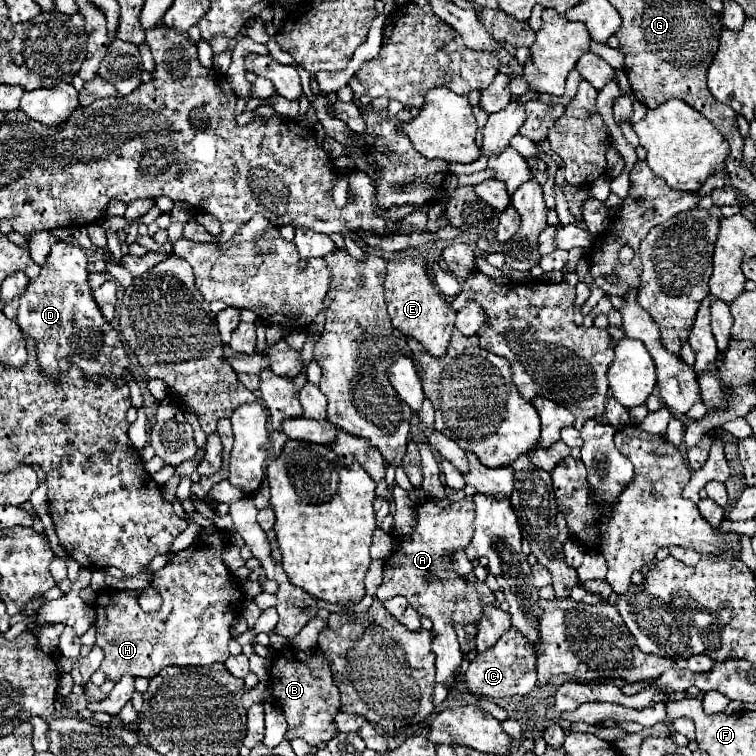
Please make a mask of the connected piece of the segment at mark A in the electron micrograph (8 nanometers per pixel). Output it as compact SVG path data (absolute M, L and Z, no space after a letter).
M463 499L453 503L449 509L437 507L433 501L425 501L417 509L419 523L417 529L403 541L397 543L397 551L385 561L385 577L375 597L379 601L401 595L415 607L415 611L433 621L433 633L437 635L433 641L433 651L437 655L437 683L445 685L449 693L455 691L455 671L463 661L463 651L459 647L457 635L453 631L453 623L457 621L479 621L483 615L483 605L495 603L495 595L489 591L485 583L467 583L461 575L451 569L451 559L457 549L467 547L473 537L473 519L475 519L475 503L471 499Z

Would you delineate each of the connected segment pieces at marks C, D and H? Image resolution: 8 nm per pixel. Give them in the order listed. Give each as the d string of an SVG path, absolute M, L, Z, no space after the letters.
M517 629L505 631L499 641L489 647L485 653L477 653L477 657L471 661L467 673L463 675L463 685L475 693L477 697L489 697L489 699L501 699L509 695L524 696L529 694L537 682L536 657L531 645Z
M57 241L51 245L41 273L29 281L25 293L19 299L17 323L29 337L37 341L39 361L49 377L67 373L67 357L71 357L71 363L77 365L87 377L123 377L125 369L131 367L123 343L117 339L117 331L105 321L105 317L99 313L99 307L95 305L87 277L87 255L81 251L81 247Z
M215 525L201 527L195 543L179 553L173 553L151 583L163 597L157 613L147 613L139 607L141 591L105 589L97 595L95 631L97 645L105 653L101 671L111 681L119 681L125 673L131 677L155 677L167 665L203 667L223 663L229 657L231 625L240 615L239 607L245 595L237 579L223 563L223 549L229 545L229 535L221 535Z

